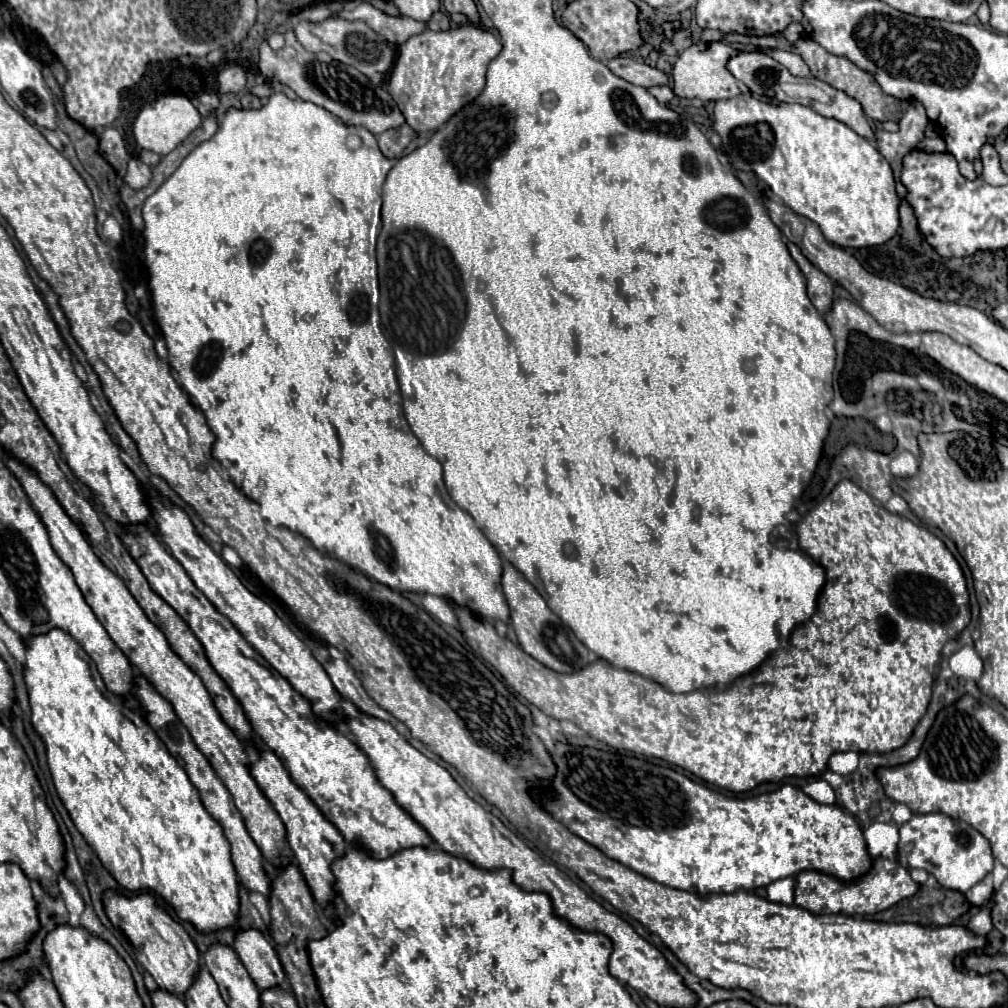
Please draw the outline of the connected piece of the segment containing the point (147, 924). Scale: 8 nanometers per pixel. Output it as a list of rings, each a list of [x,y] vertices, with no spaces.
[[[108,889],[102,895],[102,903],[110,923],[130,939],[134,949],[138,949],[134,953],[138,963],[142,963],[142,967],[154,977],[158,987],[170,993],[184,993],[200,969],[200,953],[182,923],[172,919],[148,891],[138,893],[138,897],[126,897]]]

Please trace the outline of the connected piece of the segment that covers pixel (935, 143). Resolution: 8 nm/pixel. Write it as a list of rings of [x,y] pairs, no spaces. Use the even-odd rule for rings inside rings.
[[[926,137],[918,143],[918,147],[922,151],[928,151],[928,153],[944,153],[946,151],[946,143],[940,137]]]

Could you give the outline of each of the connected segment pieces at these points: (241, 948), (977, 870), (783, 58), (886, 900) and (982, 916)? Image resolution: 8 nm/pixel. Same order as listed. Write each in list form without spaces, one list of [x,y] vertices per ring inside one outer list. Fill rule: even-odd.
[[[240,929],[234,937],[234,951],[244,963],[246,971],[258,985],[258,989],[268,989],[284,983],[282,965],[268,943],[268,939],[258,929]]]
[[[928,813],[928,815],[912,815],[908,823],[898,827],[900,843],[898,852],[903,863],[910,869],[924,869],[934,875],[936,881],[946,889],[956,889],[966,893],[978,881],[982,881],[994,865],[990,843],[968,823],[956,821],[944,813]],[[906,845],[914,845],[910,853],[905,851]]]
[[[772,49],[772,51],[764,51],[764,53],[774,57],[776,61],[780,61],[796,77],[808,77],[808,65],[802,61],[802,57],[798,53],[788,53],[788,51],[780,51],[780,49]]]
[[[874,859],[874,865],[868,875],[860,877],[854,883],[840,883],[830,875],[818,871],[802,871],[796,875],[796,889],[794,889],[794,905],[820,915],[820,913],[842,913],[842,915],[874,915],[884,911],[898,901],[912,897],[918,891],[918,885],[910,879],[908,871],[890,859]]]
[[[986,905],[982,911],[978,911],[970,921],[968,927],[978,933],[978,935],[988,935],[992,931],[992,921],[990,921],[990,905]]]

